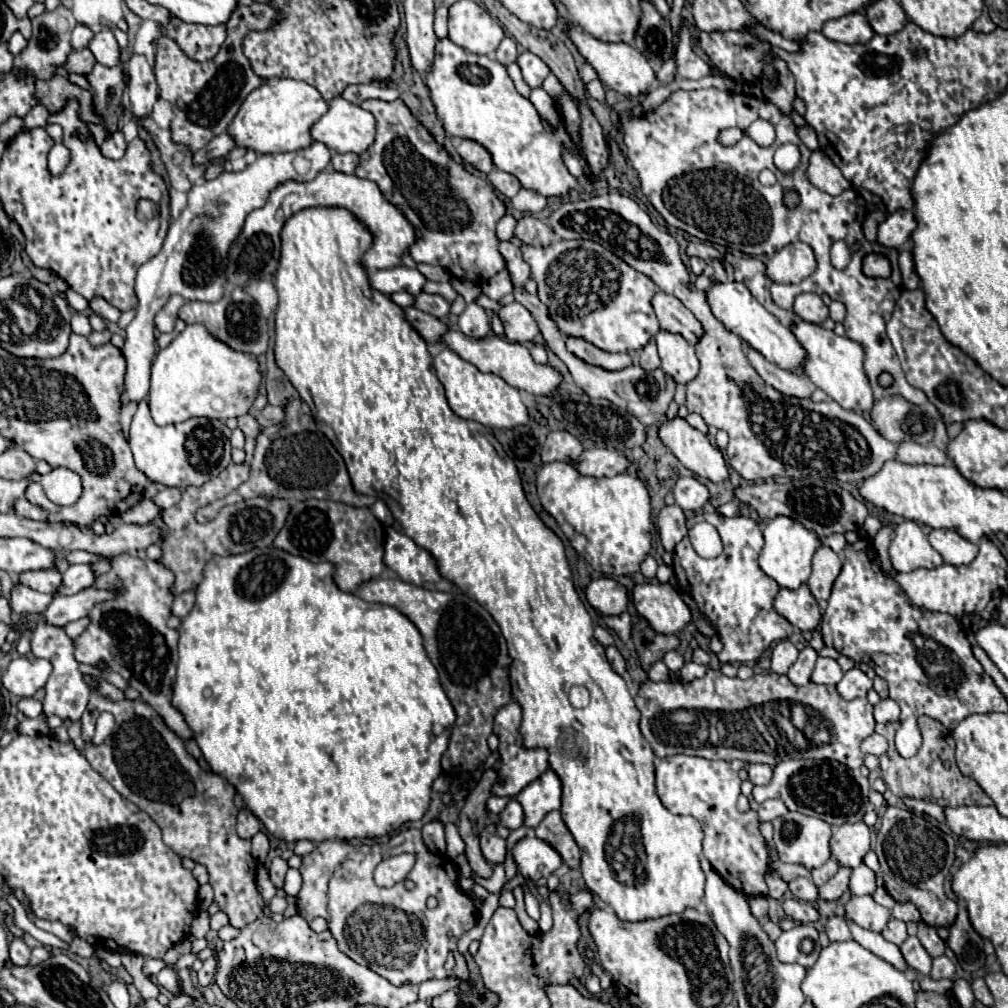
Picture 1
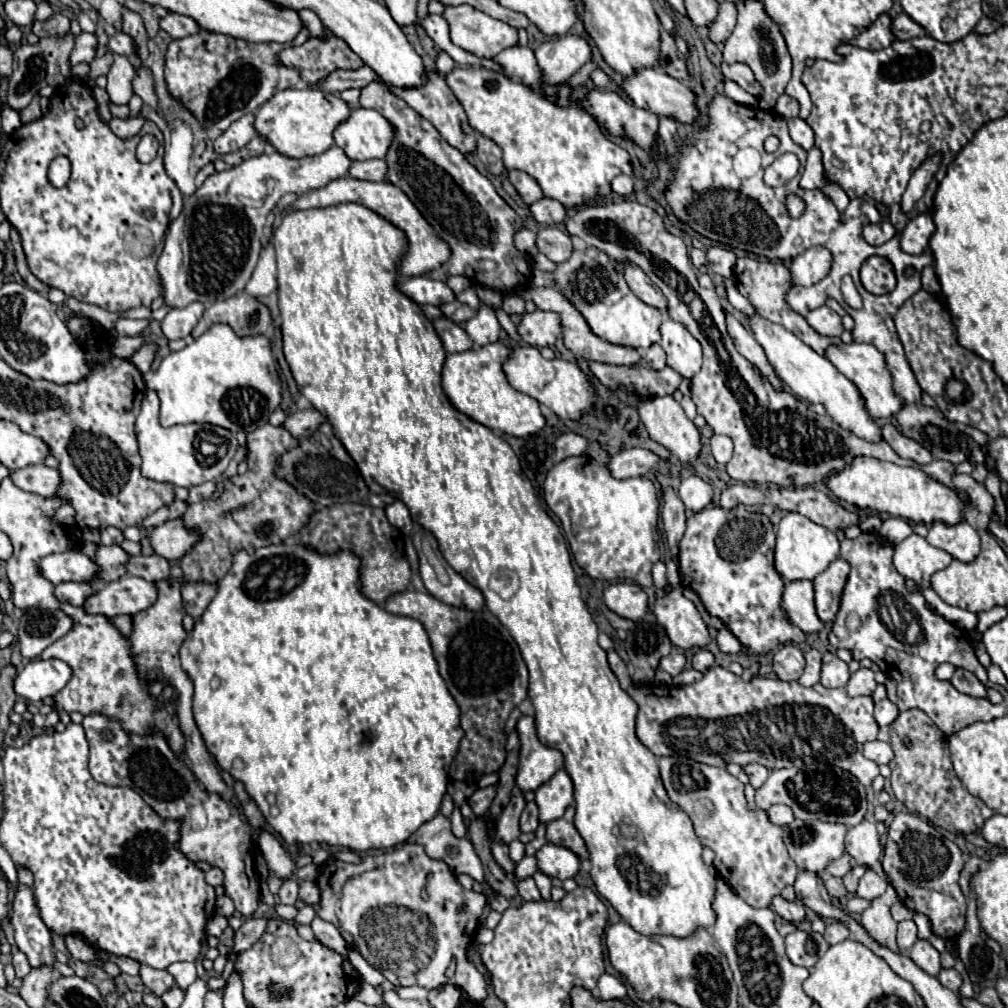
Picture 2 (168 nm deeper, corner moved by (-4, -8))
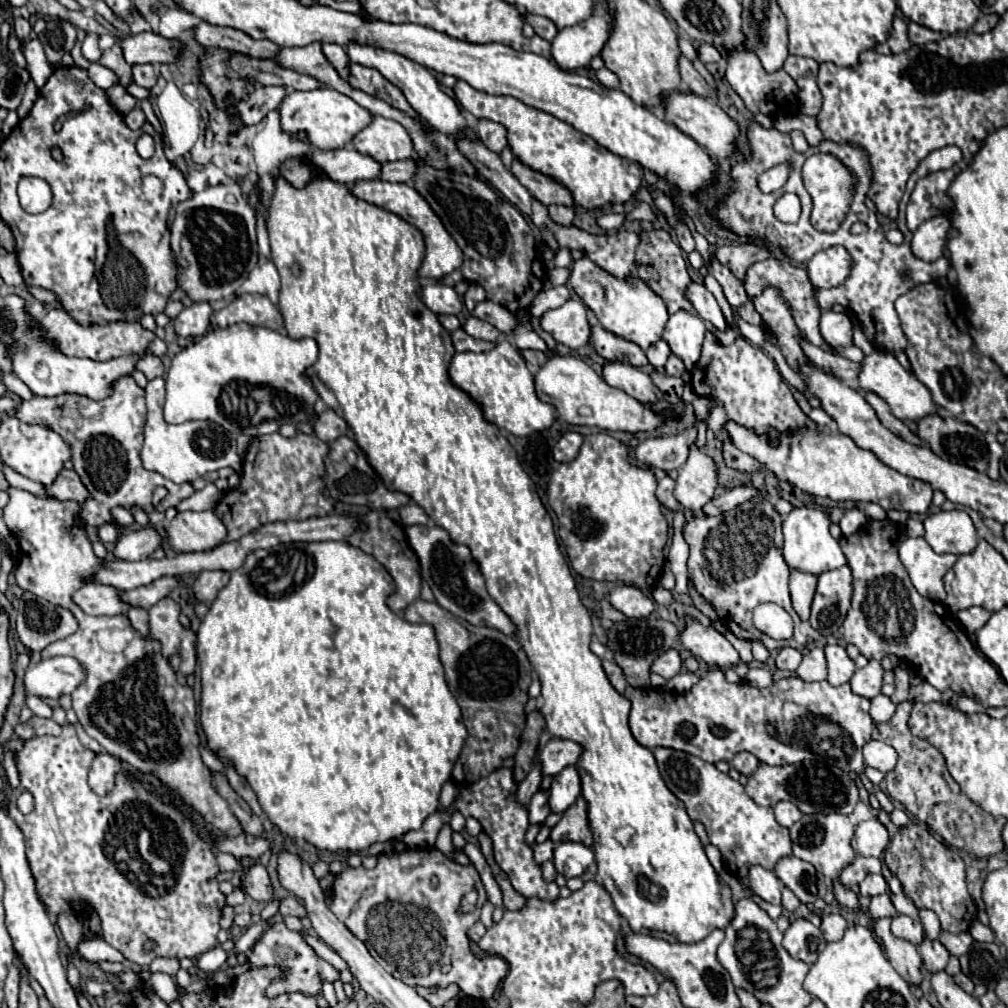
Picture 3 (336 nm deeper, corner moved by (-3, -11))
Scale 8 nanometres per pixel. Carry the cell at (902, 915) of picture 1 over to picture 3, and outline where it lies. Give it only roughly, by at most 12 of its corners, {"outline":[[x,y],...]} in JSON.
{"outline":[[886,893],[872,897],[872,917],[894,917],[896,909]]}

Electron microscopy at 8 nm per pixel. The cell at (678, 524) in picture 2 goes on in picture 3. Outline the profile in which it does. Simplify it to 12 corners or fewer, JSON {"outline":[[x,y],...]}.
{"outline":[[662,477],[658,481],[656,497],[668,507],[676,509],[674,479]]}

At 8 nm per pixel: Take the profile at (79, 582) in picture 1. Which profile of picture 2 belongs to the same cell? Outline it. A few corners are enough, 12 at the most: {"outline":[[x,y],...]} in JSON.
{"outline":[[97,544],[97,572],[87,584],[119,580],[129,554],[117,544]]}

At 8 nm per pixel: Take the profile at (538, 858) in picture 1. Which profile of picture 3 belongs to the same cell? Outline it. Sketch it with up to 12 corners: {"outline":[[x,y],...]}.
{"outline":[[560,843],[554,849],[556,871],[580,877],[594,851],[584,843]]}

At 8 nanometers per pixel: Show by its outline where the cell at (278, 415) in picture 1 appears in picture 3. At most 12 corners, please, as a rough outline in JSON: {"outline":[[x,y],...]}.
{"outline":[[332,409],[314,423],[318,439],[336,441],[352,435],[348,423]]}

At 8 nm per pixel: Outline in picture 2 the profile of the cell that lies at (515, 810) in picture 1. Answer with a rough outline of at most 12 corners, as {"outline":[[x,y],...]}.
{"outline":[[529,802],[521,814],[521,832],[535,832],[539,826],[537,808]]}

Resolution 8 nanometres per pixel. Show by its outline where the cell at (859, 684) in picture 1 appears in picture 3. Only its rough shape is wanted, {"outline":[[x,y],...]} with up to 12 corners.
{"outline":[[880,661],[856,669],[850,685],[856,695],[876,697],[884,685]]}

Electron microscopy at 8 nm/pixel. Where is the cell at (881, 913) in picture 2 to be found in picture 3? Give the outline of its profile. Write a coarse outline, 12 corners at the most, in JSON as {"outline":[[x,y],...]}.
{"outline":[[876,919],[886,957],[910,985],[922,983],[922,957],[910,941],[890,935],[890,919]]}

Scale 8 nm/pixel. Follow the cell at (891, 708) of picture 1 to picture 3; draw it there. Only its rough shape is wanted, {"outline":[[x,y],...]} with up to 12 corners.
{"outline":[[886,695],[872,699],[870,717],[876,723],[888,721],[896,705]]}

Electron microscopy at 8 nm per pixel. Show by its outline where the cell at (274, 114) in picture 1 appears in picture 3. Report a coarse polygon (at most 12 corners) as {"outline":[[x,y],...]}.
{"outline":[[332,87],[292,91],[282,129],[322,151],[346,147],[372,113]]}

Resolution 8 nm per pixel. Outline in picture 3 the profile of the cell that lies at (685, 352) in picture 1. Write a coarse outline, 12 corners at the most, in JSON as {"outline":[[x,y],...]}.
{"outline":[[680,309],[662,337],[692,371],[700,359],[704,319]]}

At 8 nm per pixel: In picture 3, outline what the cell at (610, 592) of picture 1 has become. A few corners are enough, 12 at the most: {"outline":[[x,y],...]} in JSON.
{"outline":[[618,585],[608,601],[630,619],[648,617],[654,601],[638,587]]}

